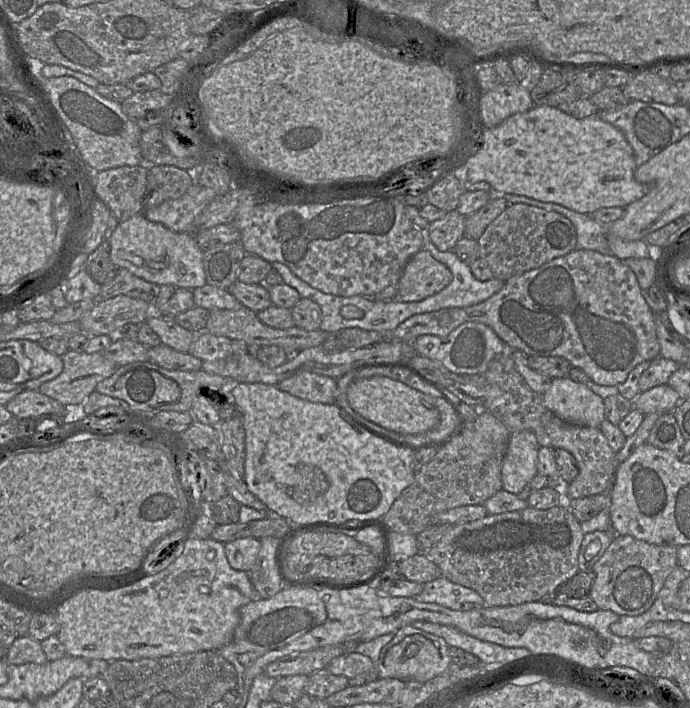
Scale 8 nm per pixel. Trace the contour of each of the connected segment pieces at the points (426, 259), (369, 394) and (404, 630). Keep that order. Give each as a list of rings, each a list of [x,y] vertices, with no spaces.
[[[422,248],[406,263],[396,285],[394,300],[414,302],[432,296],[452,281],[452,273],[447,265],[436,260]]]
[[[373,376],[351,383],[347,390],[350,407],[366,420],[400,434],[419,434],[440,421],[436,398],[386,376]]]
[[[406,625],[400,628],[393,639],[381,649],[376,668],[378,678],[426,682],[445,672],[450,663],[448,644],[443,638],[412,625]]]

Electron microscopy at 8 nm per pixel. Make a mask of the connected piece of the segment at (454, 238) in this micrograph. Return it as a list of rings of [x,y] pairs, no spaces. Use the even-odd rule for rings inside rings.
[[[455,209],[447,212],[445,217],[430,222],[430,239],[440,251],[452,250],[464,236],[465,219],[466,216]]]

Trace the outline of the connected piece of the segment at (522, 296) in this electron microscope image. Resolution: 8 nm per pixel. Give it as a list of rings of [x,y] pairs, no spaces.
[[[574,249],[564,256],[514,275],[487,300],[463,308],[443,308],[415,314],[387,333],[398,340],[414,343],[420,335],[446,336],[461,324],[475,321],[491,327],[508,349],[517,349],[527,356],[558,356],[581,368],[593,382],[604,386],[623,383],[638,364],[660,357],[655,314],[645,301],[635,273],[613,254]]]

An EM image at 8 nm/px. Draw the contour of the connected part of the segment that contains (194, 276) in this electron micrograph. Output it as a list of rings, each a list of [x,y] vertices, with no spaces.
[[[143,213],[119,222],[109,239],[109,245],[110,258],[116,267],[125,268],[148,282],[187,289],[202,287],[207,283],[203,250],[195,234],[174,232],[161,223],[149,221]]]

